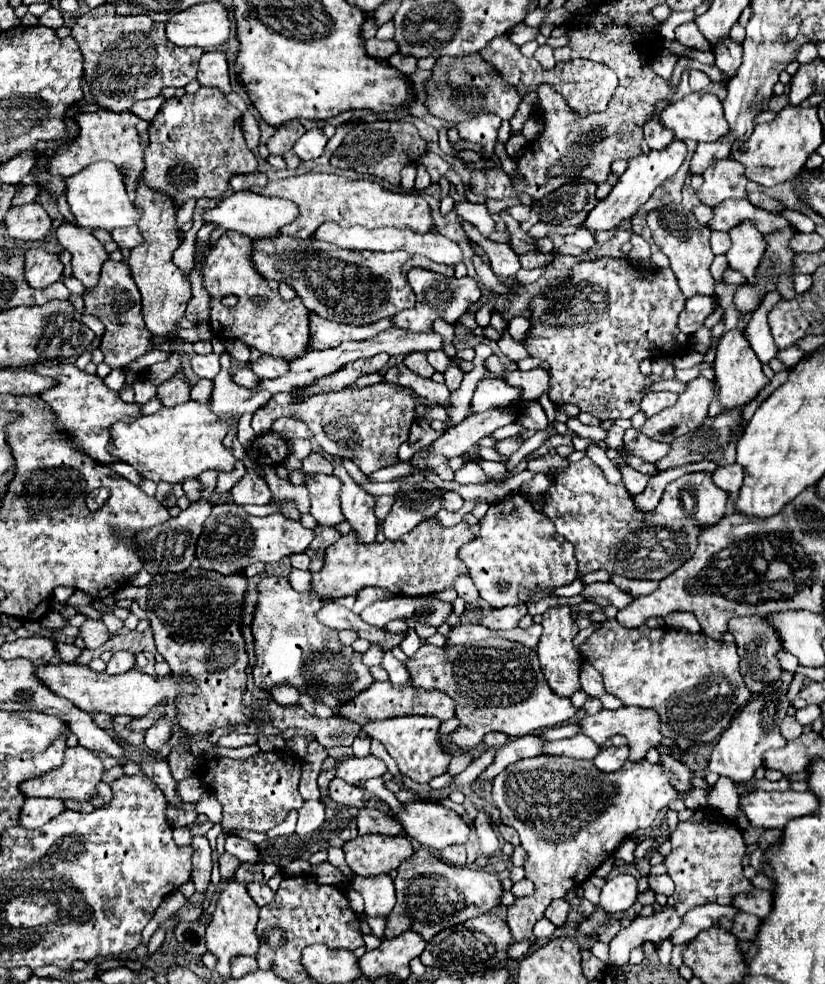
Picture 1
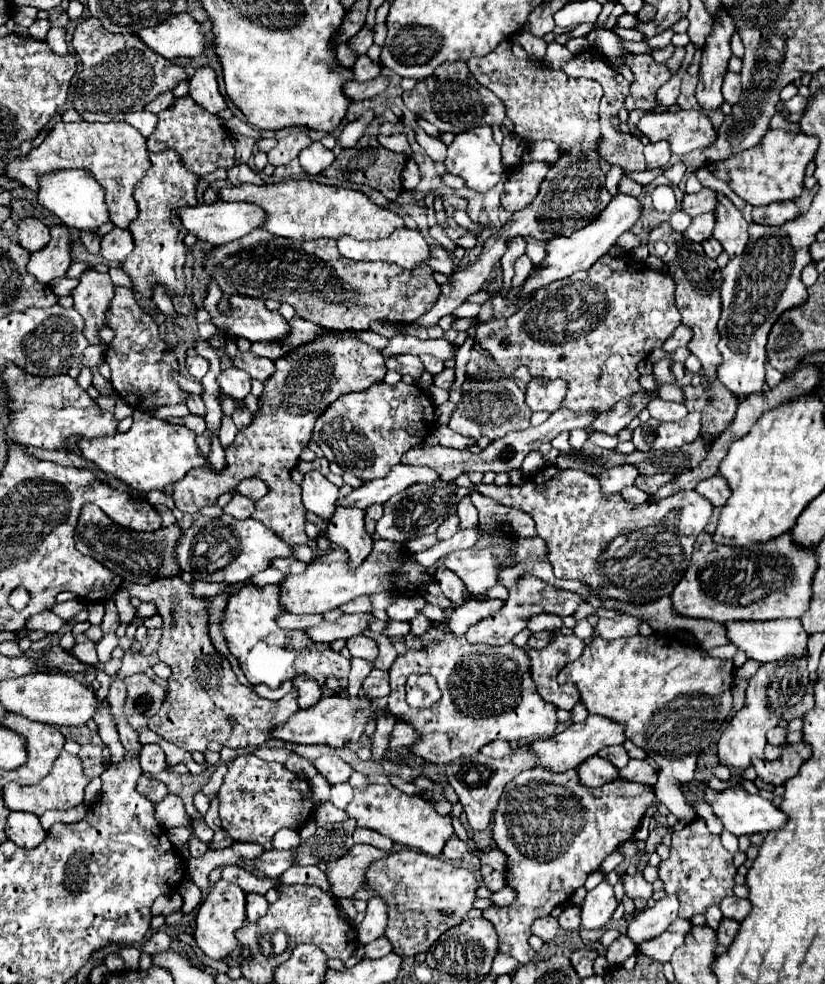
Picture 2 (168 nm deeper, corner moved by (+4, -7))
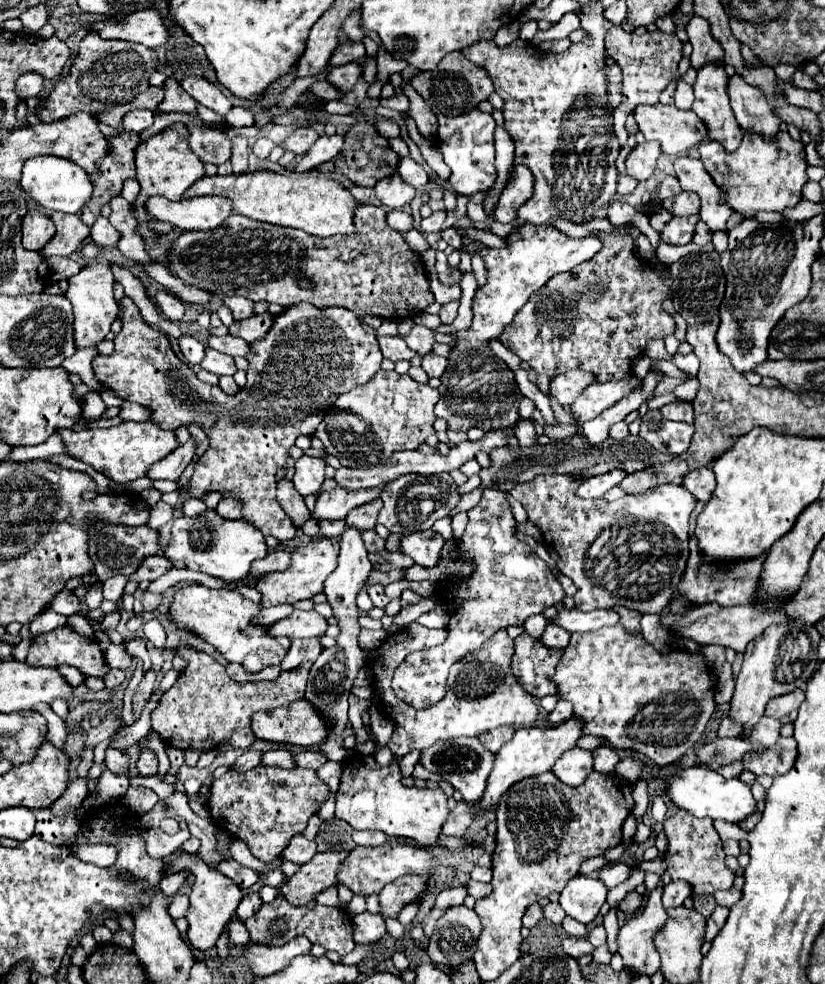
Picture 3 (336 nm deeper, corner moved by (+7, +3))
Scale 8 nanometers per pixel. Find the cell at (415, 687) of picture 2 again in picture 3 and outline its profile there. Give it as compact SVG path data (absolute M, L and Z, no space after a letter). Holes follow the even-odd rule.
M484 489L480 503L468 511L468 519L470 521L466 525L466 531L458 539L456 547L458 547L460 559L468 561L468 563L474 563L476 569L472 573L468 573L466 577L462 577L458 583L450 581L444 587L444 591L436 591L436 599L442 601L442 597L444 597L446 605L452 607L450 621L448 621L448 627L446 627L448 629L448 637L438 647L410 653L398 665L398 669L394 673L394 679L392 679L392 689L394 689L396 697L406 701L408 705L412 705L416 709L422 709L422 707L428 707L428 705L434 705L436 701L440 701L444 697L444 693L446 693L446 677L448 677L450 667L456 661L460 661L464 655L480 649L480 645L484 645L484 641L490 635L494 635L498 629L504 629L504 627L510 627L510 625L524 625L524 621L530 615L542 613L542 609L546 609L550 605L556 605L556 603L560 603L564 599L564 589L556 581L556 577L552 575L550 567L534 553L534 549L528 543L516 539L516 519L512 515L510 503L506 501L502 491Z

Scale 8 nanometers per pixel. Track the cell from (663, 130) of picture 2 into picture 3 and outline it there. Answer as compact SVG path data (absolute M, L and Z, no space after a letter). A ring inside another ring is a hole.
M662 103L648 105L648 107L640 105L634 111L634 119L636 119L638 129L642 131L644 139L646 141L658 141L662 153L668 153L668 155L684 153L690 147L698 145L702 139L706 139L706 125L704 125L704 121L700 121L700 117L696 117L696 113L682 111L682 109L674 107L674 105L662 105Z

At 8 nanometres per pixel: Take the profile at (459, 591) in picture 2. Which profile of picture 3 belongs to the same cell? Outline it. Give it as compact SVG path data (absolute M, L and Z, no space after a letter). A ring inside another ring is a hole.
M422 531L404 535L400 539L400 553L414 559L414 563L422 567L434 567L440 561L440 549L444 545L444 539L434 531Z

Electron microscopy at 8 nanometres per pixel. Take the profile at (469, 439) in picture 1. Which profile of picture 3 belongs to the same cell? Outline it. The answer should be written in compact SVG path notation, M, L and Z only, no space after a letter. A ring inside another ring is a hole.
M334 487L332 491L320 493L316 499L316 507L310 513L316 521L336 521L346 519L348 511L352 511L358 505L370 503L380 497L382 487L376 489L364 489L364 491L348 491L344 487Z

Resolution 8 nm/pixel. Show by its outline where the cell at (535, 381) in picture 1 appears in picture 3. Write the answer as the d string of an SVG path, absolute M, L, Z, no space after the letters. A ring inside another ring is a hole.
M574 369L554 377L550 381L550 391L552 391L552 397L556 397L564 405L564 409L568 409L568 405L572 405L572 401L576 401L576 397L594 381L596 381L594 373Z

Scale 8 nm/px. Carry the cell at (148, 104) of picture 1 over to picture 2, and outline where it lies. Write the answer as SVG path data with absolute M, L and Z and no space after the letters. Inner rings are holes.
M131 111L125 115L125 121L133 125L143 137L149 137L157 127L157 115L149 111Z

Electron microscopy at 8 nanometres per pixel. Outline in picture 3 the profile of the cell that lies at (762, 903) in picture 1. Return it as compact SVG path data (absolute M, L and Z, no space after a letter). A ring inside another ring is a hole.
M726 889L726 891L716 891L714 893L714 899L716 899L716 903L718 905L722 905L722 907L732 907L734 903L738 903L740 901L740 897L742 897L742 891L738 891L738 889Z

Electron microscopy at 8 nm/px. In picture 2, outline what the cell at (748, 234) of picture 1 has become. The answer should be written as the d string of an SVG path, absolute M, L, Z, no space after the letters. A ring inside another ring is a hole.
M721 193L719 205L717 205L717 223L713 237L721 243L723 251L733 259L735 255L741 255L745 251L747 239L749 239L749 223L743 219L741 211Z

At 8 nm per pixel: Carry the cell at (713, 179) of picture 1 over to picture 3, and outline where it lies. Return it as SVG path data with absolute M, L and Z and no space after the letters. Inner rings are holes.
M682 191L670 199L662 201L662 207L666 211L670 211L676 217L688 217L688 215L696 215L700 211L700 197L696 193L688 193Z

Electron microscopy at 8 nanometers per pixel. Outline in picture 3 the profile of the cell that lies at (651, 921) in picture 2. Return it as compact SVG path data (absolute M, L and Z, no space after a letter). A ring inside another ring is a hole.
M670 881L664 887L662 905L664 905L664 909L680 907L688 897L692 897L692 885L688 885L688 881Z

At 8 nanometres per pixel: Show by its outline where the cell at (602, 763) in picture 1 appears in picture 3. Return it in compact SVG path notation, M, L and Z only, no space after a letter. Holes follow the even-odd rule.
M570 749L568 753L564 753L556 765L552 765L550 769L564 785L570 787L578 787L580 783L584 783L586 775L592 771L592 753L584 751L584 749Z

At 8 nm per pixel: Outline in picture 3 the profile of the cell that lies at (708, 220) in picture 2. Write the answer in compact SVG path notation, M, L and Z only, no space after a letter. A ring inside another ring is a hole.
M698 215L672 217L660 233L662 243L668 243L668 245L686 245L686 243L690 243L692 235L694 235L694 225L698 223L698 219L700 219Z

